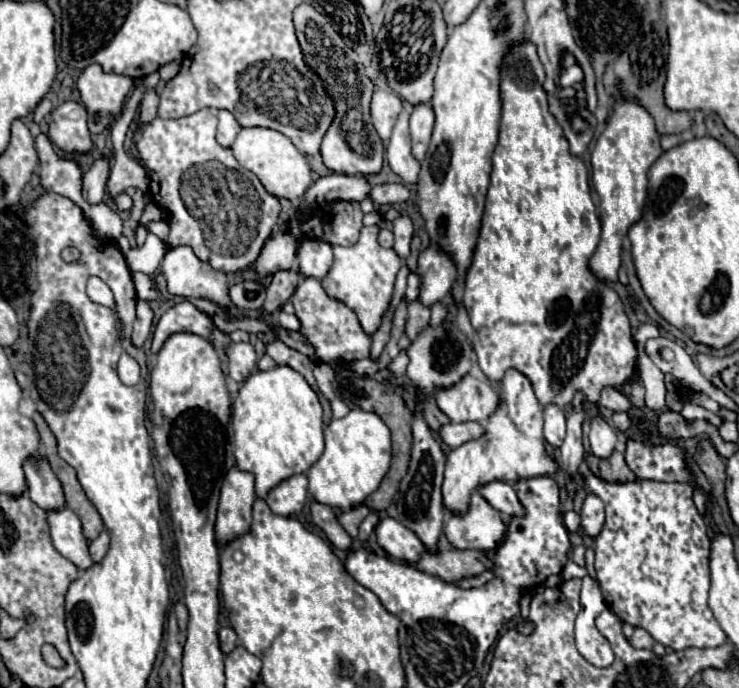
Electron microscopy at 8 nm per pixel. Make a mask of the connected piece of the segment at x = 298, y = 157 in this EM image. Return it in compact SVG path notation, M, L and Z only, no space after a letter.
M259 127L241 129L235 143L231 145L231 151L233 151L235 159L239 161L239 165L245 167L247 171L255 173L259 177L259 181L263 183L263 187L267 189L267 193L271 193L279 199L289 199L289 201L297 203L313 183L311 167L309 167L305 155L299 153L295 149L295 145L279 131L259 129Z

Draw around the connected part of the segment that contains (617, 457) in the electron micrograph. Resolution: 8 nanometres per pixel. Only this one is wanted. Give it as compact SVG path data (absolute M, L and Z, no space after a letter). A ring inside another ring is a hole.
M617 451L607 459L589 455L587 465L589 465L589 471L595 477L599 477L603 481L609 481L609 483L625 483L625 481L635 481L637 479L635 473L631 473L631 469L627 469L623 453L617 453Z

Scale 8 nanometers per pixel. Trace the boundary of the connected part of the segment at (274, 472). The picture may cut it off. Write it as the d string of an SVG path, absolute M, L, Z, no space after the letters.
M277 365L273 371L255 371L251 377L247 377L237 399L233 401L233 455L239 471L253 473L259 499L263 499L287 477L305 473L321 457L321 415L323 411L315 391L291 367Z

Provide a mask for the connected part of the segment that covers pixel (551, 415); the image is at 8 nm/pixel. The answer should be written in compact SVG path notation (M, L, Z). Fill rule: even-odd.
M557 405L545 407L545 429L543 429L545 441L553 447L561 447L565 439L565 413Z

